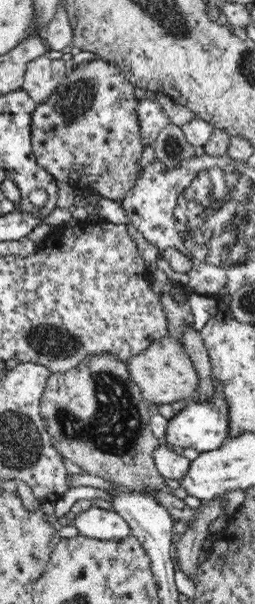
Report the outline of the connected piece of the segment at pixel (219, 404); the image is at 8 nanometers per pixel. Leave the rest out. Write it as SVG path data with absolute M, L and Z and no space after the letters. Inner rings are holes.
M218 385L212 400L190 402L178 414L168 419L165 439L172 446L181 446L184 449L194 448L199 453L203 453L220 448L220 445L229 438L228 429L229 406Z

